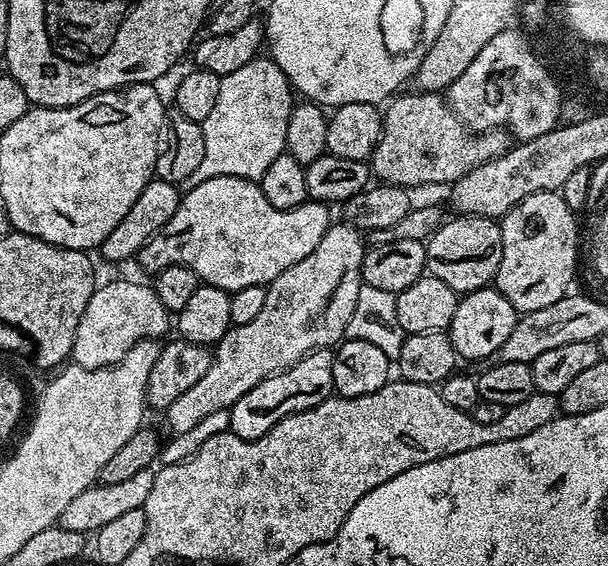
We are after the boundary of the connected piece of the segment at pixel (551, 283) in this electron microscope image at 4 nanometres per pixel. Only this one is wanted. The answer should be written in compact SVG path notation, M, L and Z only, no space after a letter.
M559 191L530 194L518 206L514 206L499 221L502 230L502 262L498 262L495 288L514 306L517 313L542 310L558 302L558 298L569 295L572 275L576 272L576 219L577 213L566 206Z

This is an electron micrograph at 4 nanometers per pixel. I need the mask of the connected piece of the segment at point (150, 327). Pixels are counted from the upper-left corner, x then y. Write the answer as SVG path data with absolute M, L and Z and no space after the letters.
M132 280L101 283L86 302L78 334L74 334L71 359L77 368L110 368L117 364L138 342L160 338L170 328L170 314L162 306L155 287L135 284Z

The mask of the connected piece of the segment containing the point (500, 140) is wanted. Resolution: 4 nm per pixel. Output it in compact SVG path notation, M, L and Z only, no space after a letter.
M411 91L405 96L397 95L383 109L384 125L378 146L370 157L372 174L377 181L407 190L423 184L451 186L470 170L506 154L512 147L513 137L503 128L477 132L463 124L441 93Z

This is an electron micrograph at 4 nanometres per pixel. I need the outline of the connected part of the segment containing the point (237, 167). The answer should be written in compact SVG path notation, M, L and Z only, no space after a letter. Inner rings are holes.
M270 58L246 62L234 74L220 77L218 99L214 110L202 121L204 153L202 166L183 183L185 189L202 186L206 178L233 176L260 181L270 162L286 150L286 126L294 107L294 89L286 74ZM258 114L258 118L250 116Z

